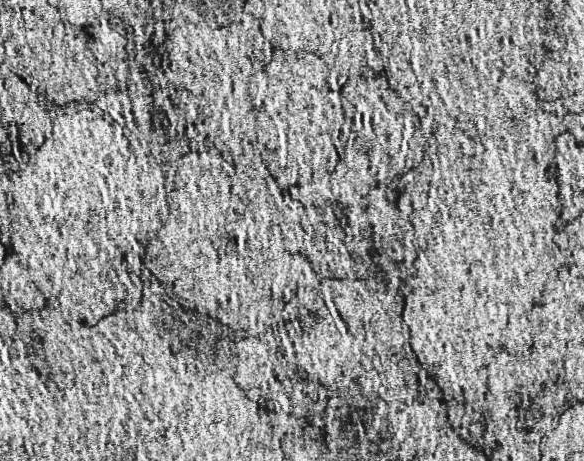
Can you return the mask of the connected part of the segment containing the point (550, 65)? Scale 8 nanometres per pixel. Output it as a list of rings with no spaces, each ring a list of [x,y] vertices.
[[[548,61],[546,65],[542,65],[542,73],[538,73],[538,81],[536,81],[536,93],[538,99],[552,103],[560,97],[562,89],[566,87],[568,81],[568,69],[562,63],[556,61]]]

